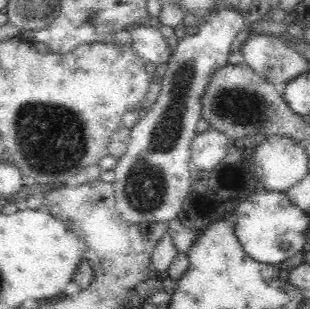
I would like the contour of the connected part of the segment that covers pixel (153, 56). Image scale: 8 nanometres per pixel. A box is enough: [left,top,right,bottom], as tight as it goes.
[130,24,170,63]

